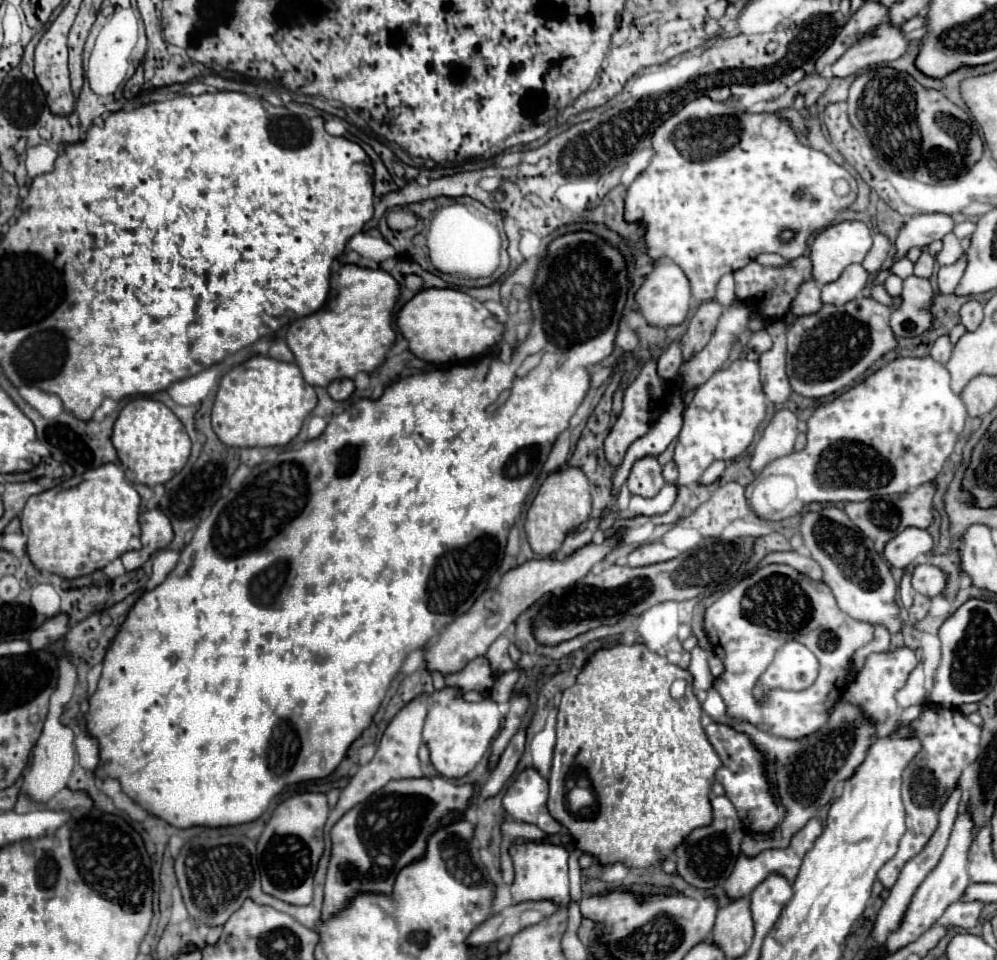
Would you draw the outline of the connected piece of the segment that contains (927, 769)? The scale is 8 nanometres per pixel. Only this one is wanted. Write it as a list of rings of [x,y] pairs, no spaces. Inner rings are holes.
[[[925,707],[919,719],[911,723],[911,729],[923,743],[923,749],[911,763],[911,771],[903,775],[903,805],[907,811],[907,833],[899,843],[899,851],[881,867],[879,881],[891,889],[899,877],[903,865],[923,851],[927,841],[937,829],[937,815],[945,805],[951,791],[957,787],[961,771],[975,763],[979,757],[979,735],[981,729],[975,727],[959,709],[943,709],[943,707]]]

